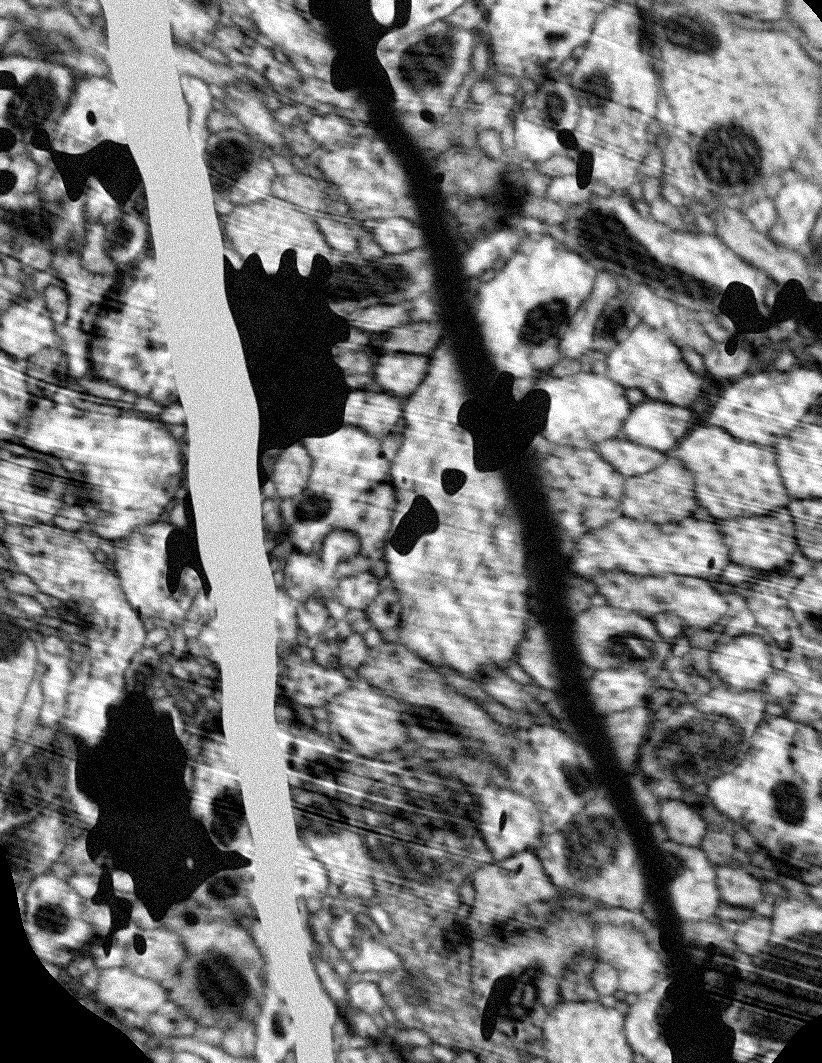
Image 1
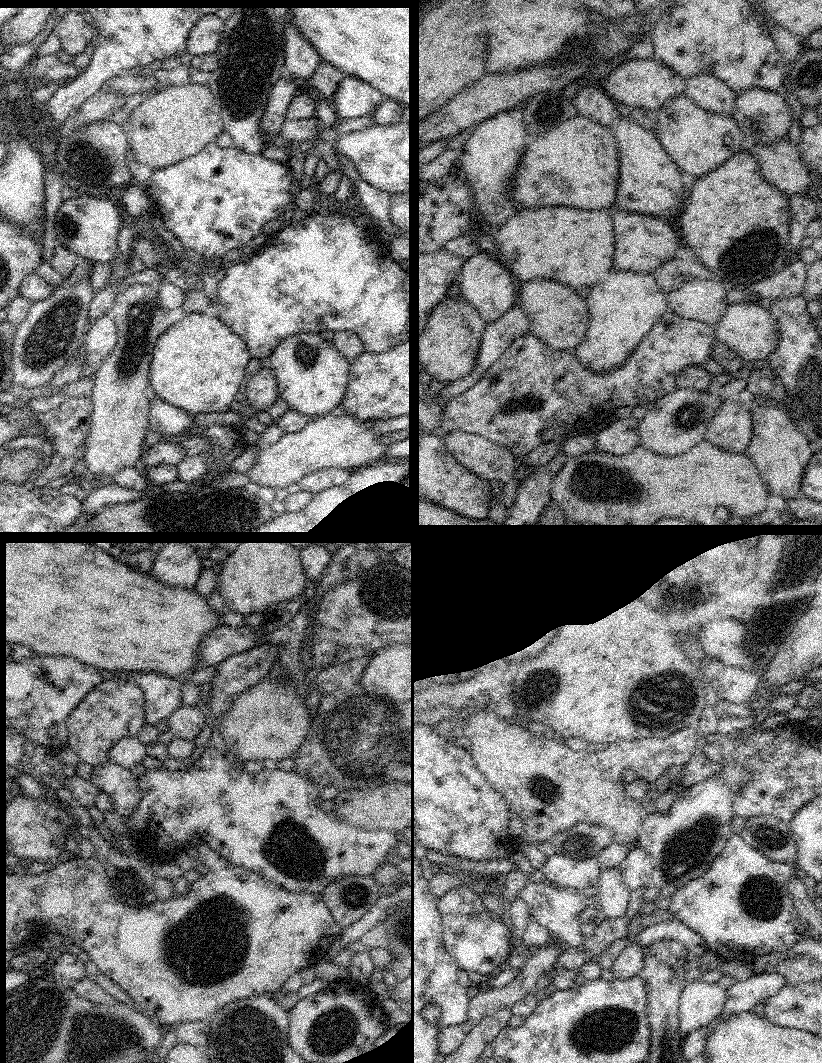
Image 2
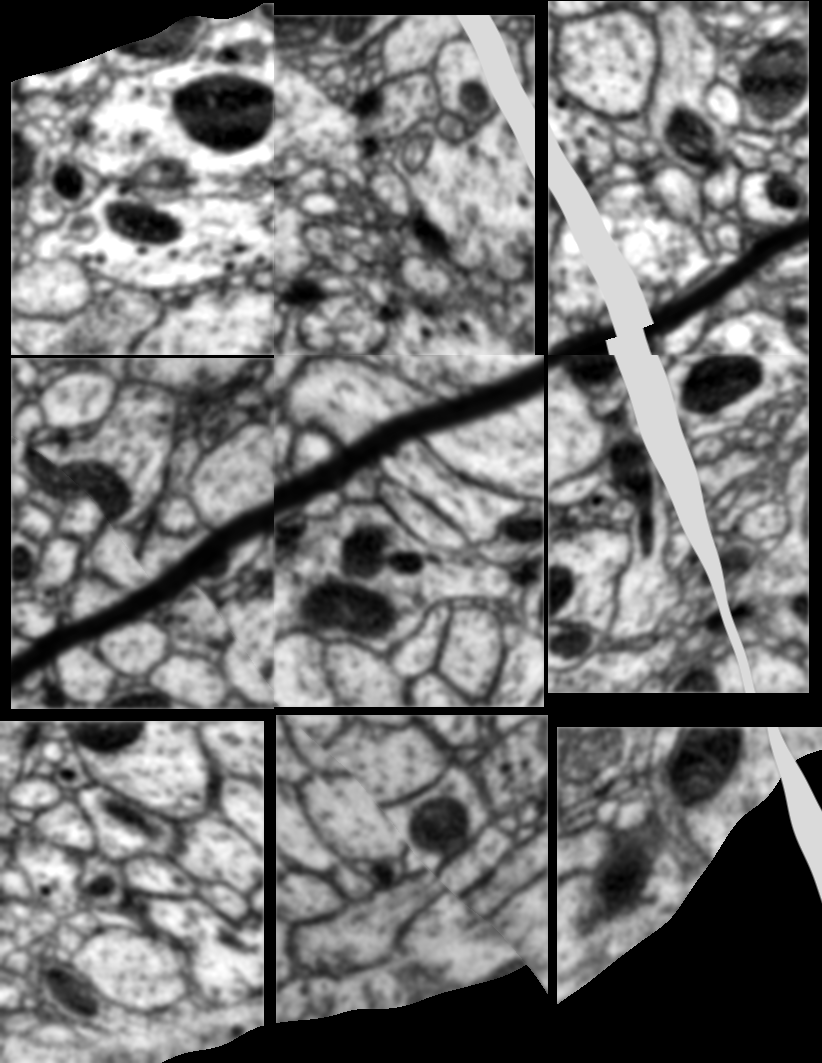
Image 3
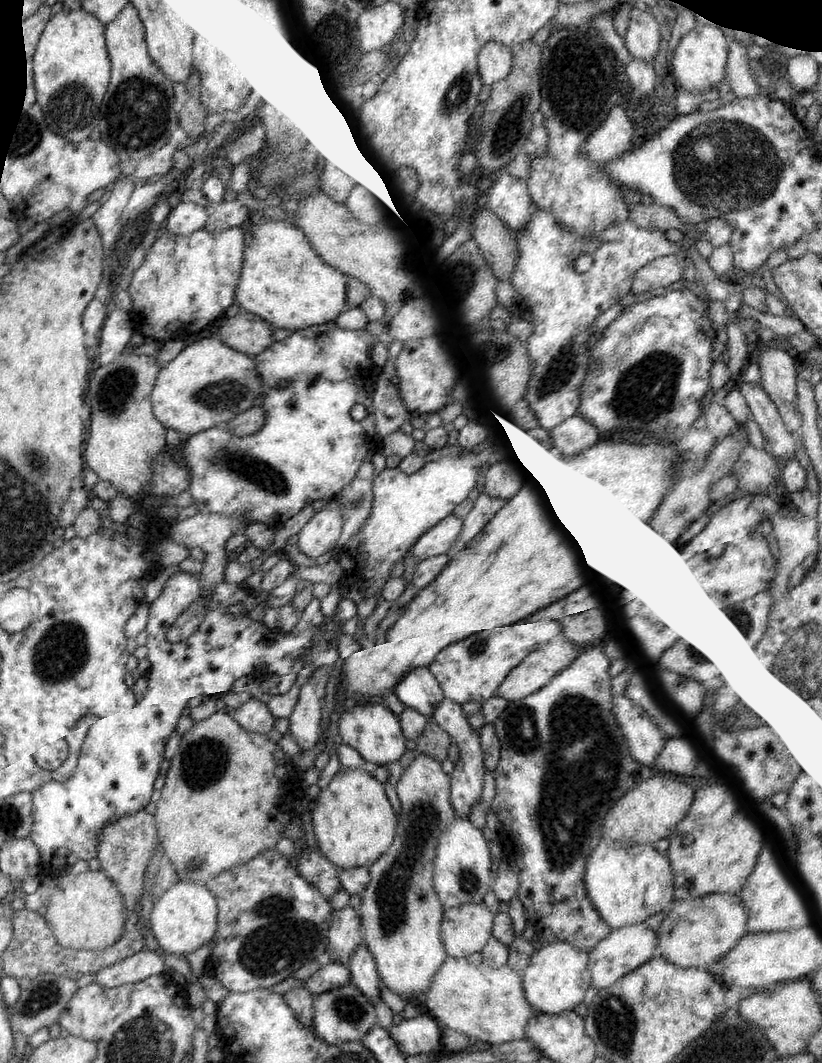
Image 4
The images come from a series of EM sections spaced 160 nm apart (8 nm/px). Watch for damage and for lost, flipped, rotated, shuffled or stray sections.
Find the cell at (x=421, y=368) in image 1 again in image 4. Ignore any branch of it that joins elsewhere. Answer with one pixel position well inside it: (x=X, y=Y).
(x=438, y=539)

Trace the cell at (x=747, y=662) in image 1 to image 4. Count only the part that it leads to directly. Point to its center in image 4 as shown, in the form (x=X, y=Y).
(x=556, y=978)

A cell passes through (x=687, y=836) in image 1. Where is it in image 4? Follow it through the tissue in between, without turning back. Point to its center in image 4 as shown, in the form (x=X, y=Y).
(x=421, y=1035)

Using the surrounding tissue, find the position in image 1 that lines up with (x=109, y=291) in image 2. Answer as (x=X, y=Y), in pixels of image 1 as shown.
(x=31, y=256)

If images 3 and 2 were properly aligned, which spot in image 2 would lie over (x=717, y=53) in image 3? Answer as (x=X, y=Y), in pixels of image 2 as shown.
(x=95, y=380)

